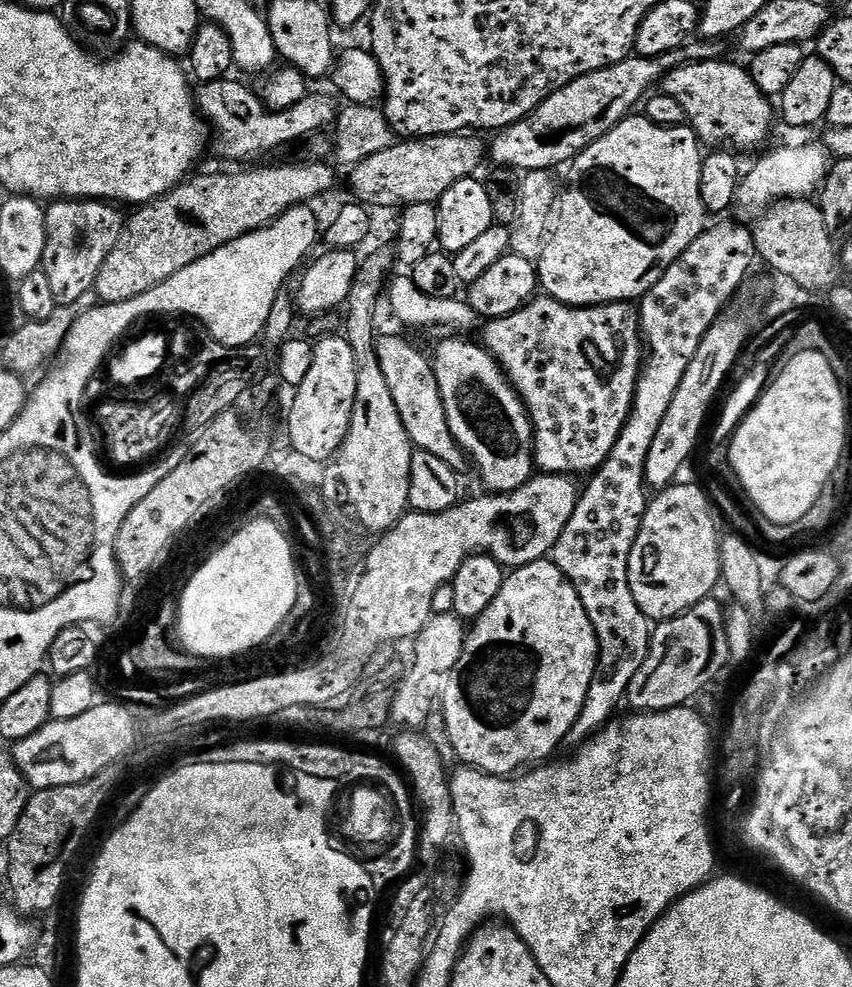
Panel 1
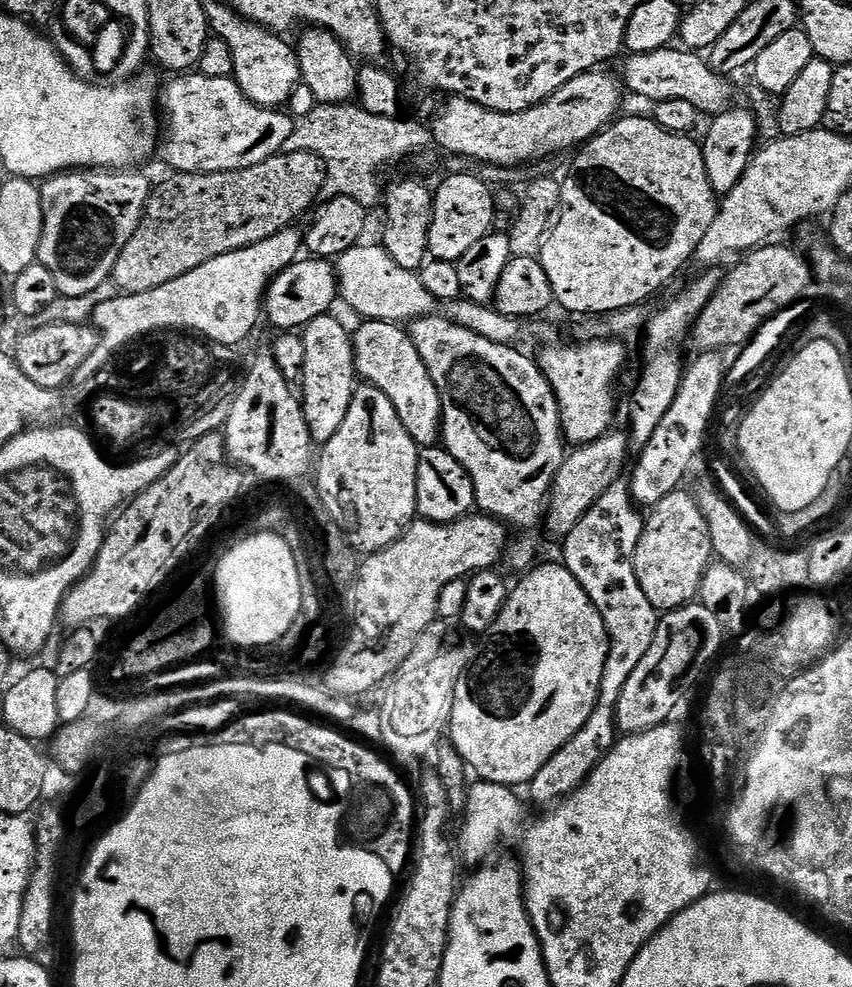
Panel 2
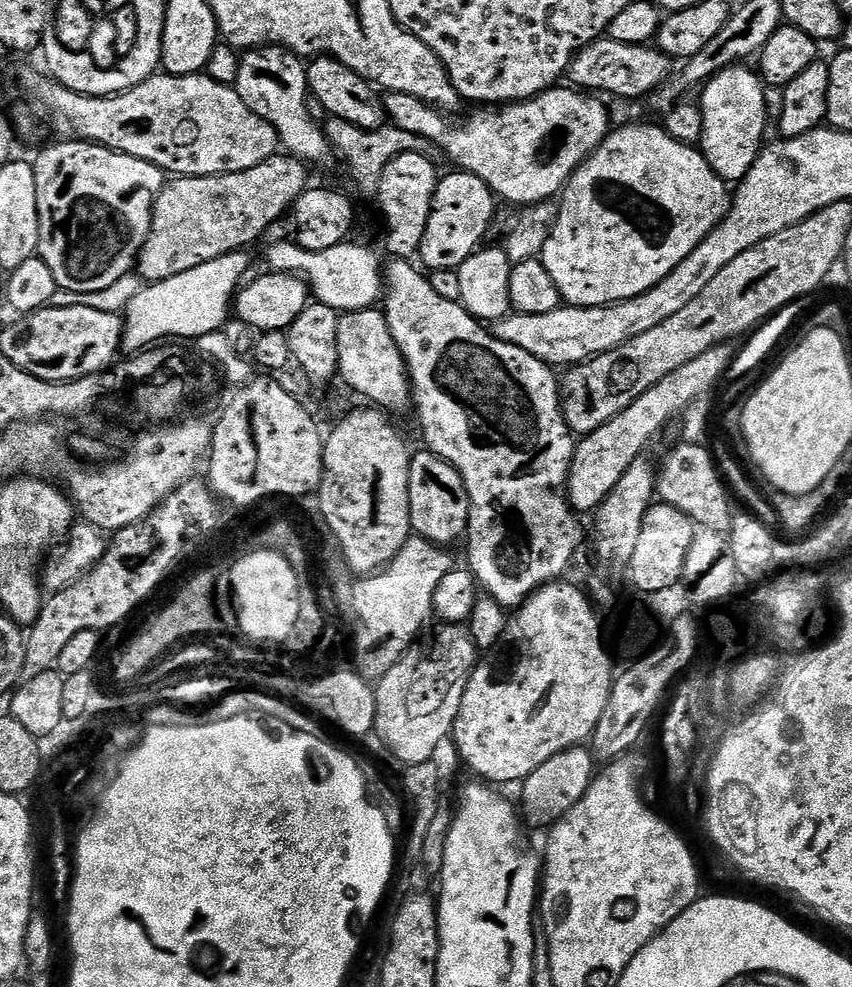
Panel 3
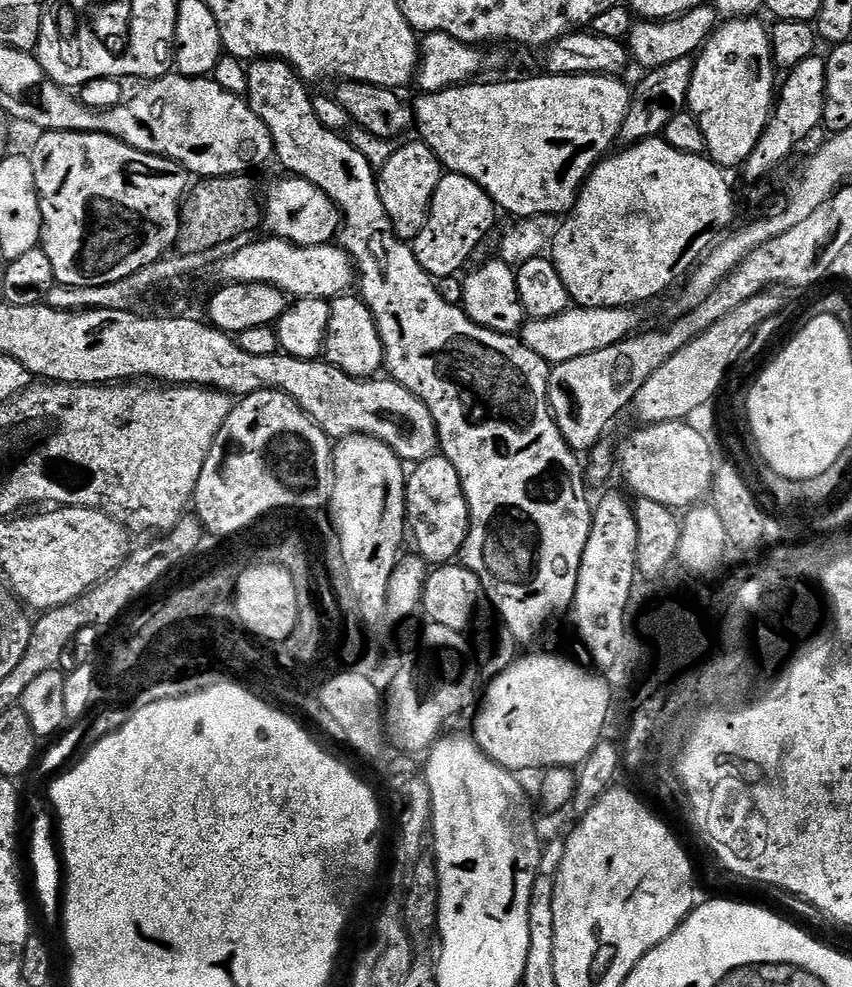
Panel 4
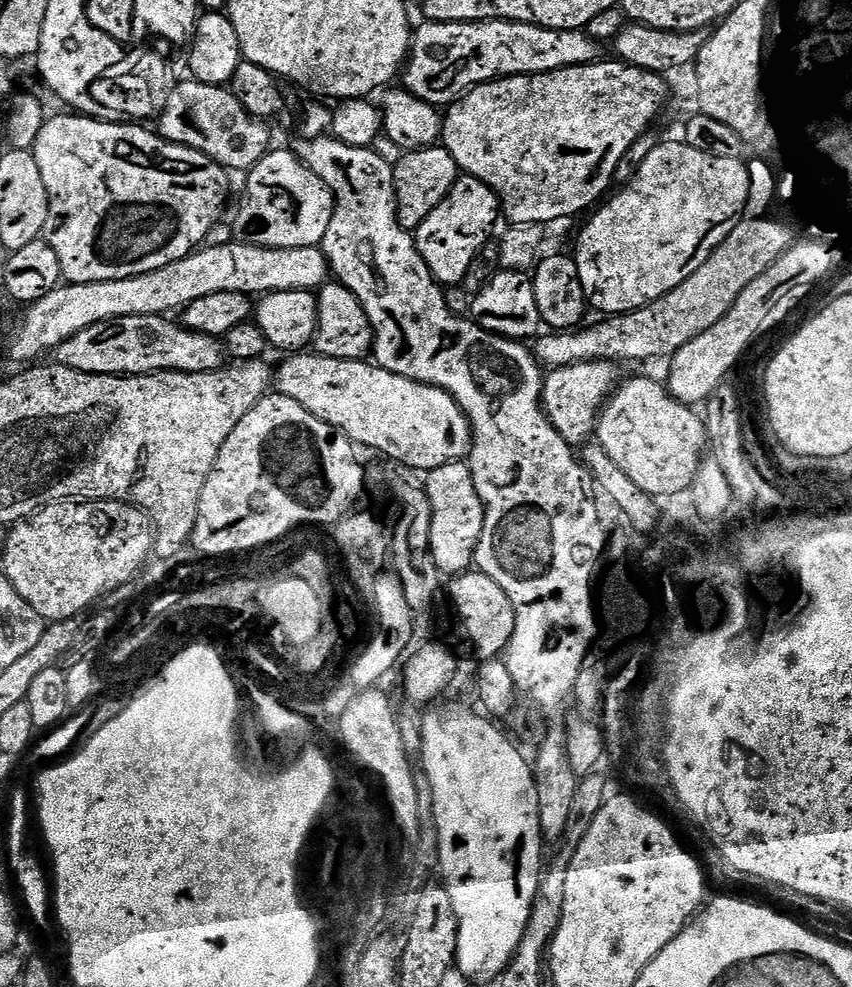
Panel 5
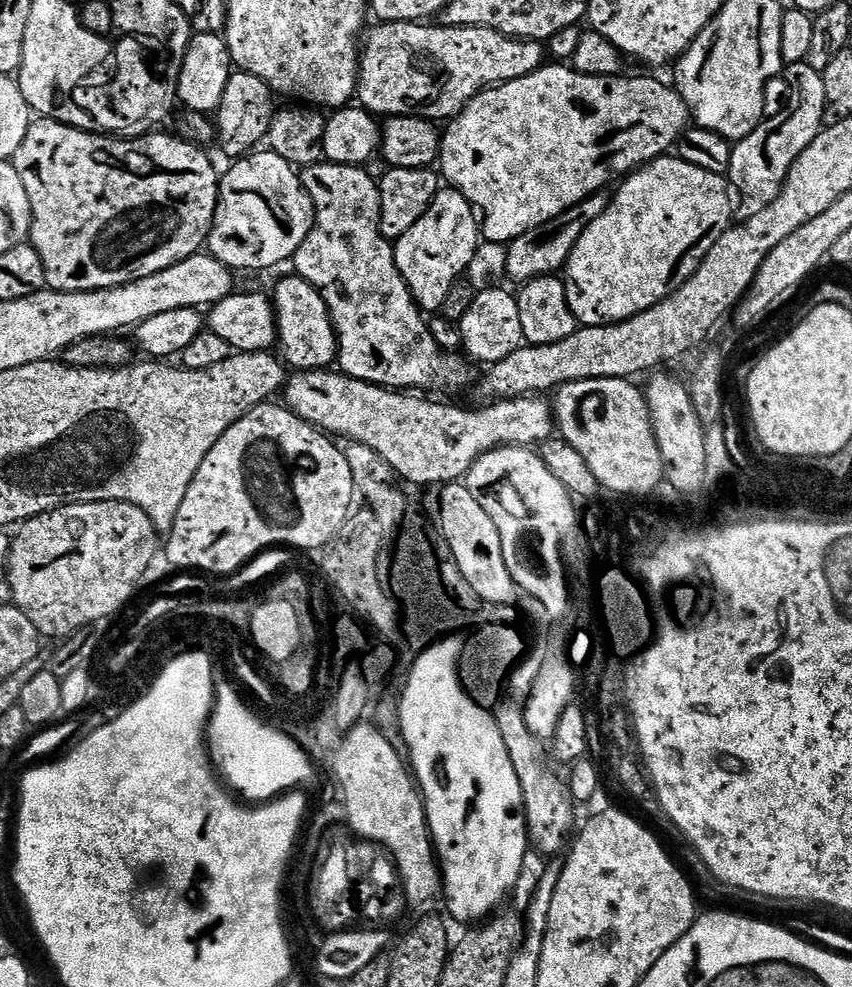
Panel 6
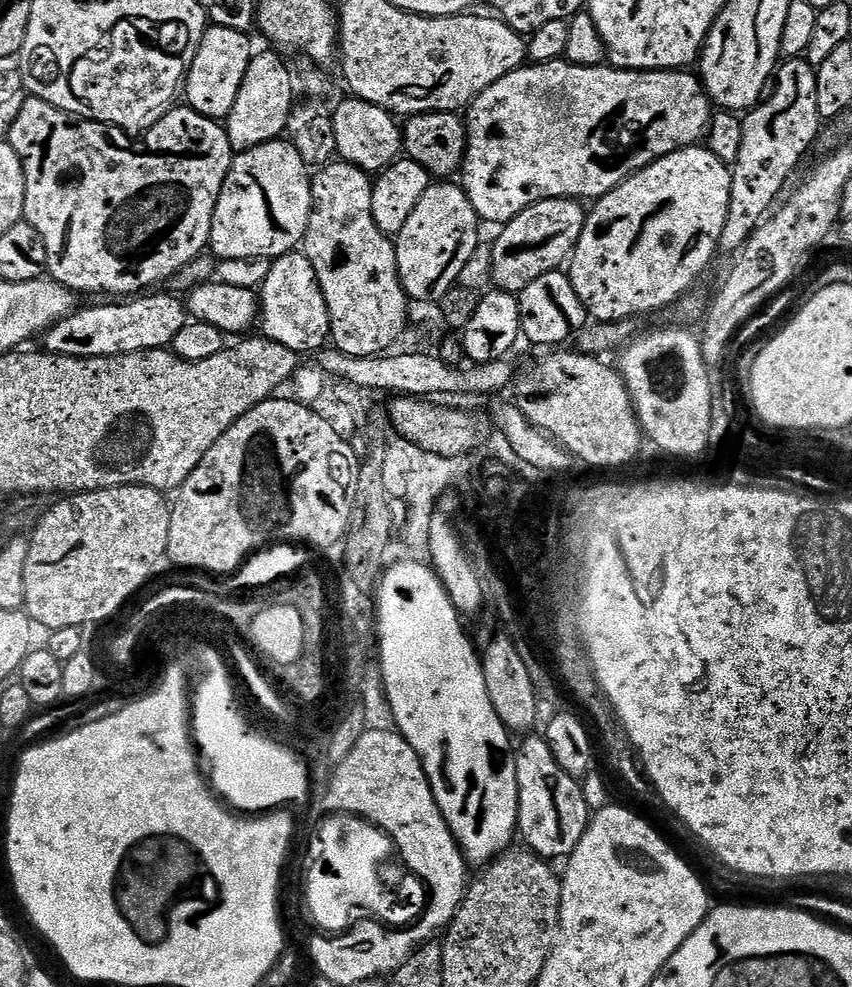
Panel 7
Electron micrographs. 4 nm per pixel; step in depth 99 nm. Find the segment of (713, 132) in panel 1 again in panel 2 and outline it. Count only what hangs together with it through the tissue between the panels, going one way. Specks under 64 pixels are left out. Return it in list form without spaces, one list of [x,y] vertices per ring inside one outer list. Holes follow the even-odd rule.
[[[669,46],[650,54],[632,54],[627,58],[629,60],[624,64],[622,84],[631,95],[633,92],[651,102],[681,99],[690,102],[700,114],[719,114],[733,103],[729,77],[715,72],[699,52]]]

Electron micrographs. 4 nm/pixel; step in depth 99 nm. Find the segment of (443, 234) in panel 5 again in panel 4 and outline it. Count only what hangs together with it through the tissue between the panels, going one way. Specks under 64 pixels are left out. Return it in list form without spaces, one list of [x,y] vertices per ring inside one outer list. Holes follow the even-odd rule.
[[[456,172],[441,175],[424,229],[411,241],[412,253],[433,278],[457,275],[461,271],[459,268],[468,264],[470,254],[474,254],[474,246],[497,227],[496,216],[496,203],[482,186],[478,186],[478,182]]]

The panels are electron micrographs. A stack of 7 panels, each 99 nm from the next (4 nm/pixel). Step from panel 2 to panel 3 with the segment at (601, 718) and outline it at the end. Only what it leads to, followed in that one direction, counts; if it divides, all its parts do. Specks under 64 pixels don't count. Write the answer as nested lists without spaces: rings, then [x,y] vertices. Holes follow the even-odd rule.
[[[584,746],[568,748],[544,762],[522,782],[520,816],[527,829],[550,828],[583,798],[594,779],[596,763]]]

